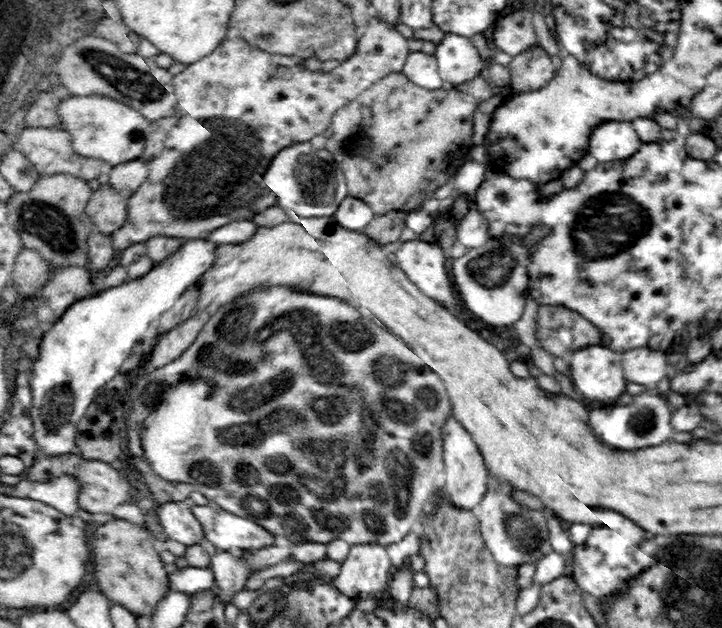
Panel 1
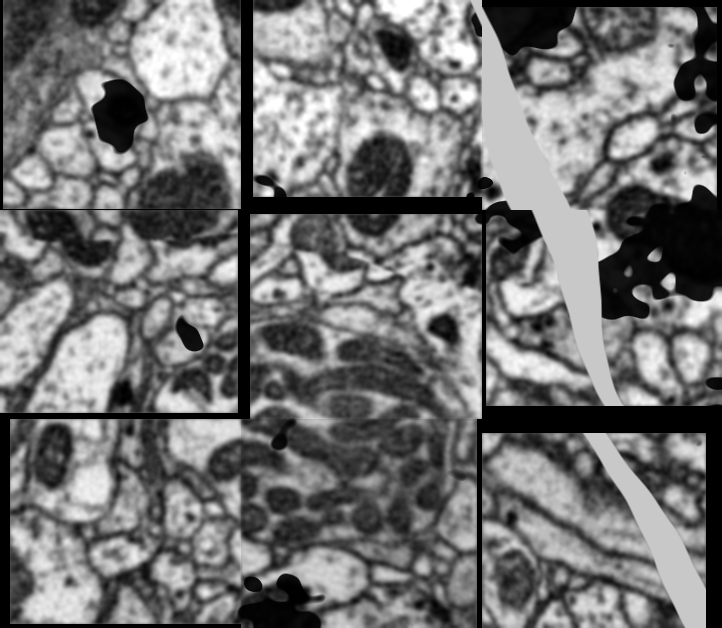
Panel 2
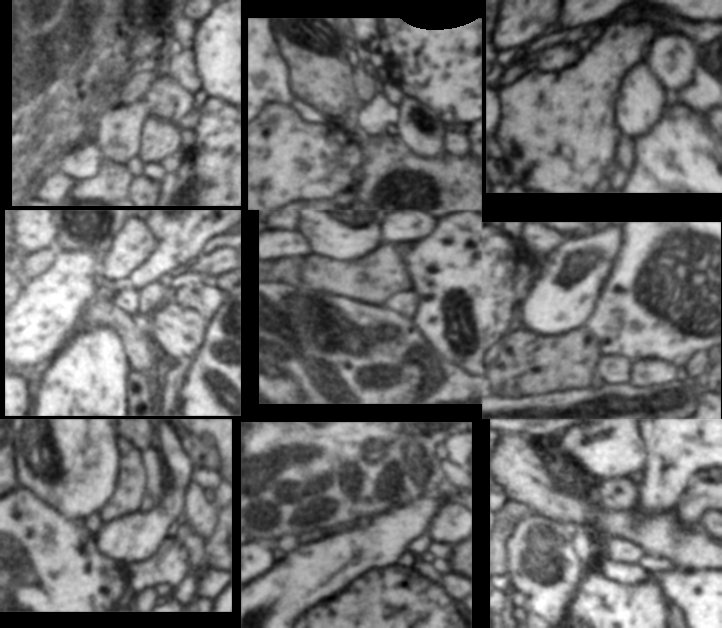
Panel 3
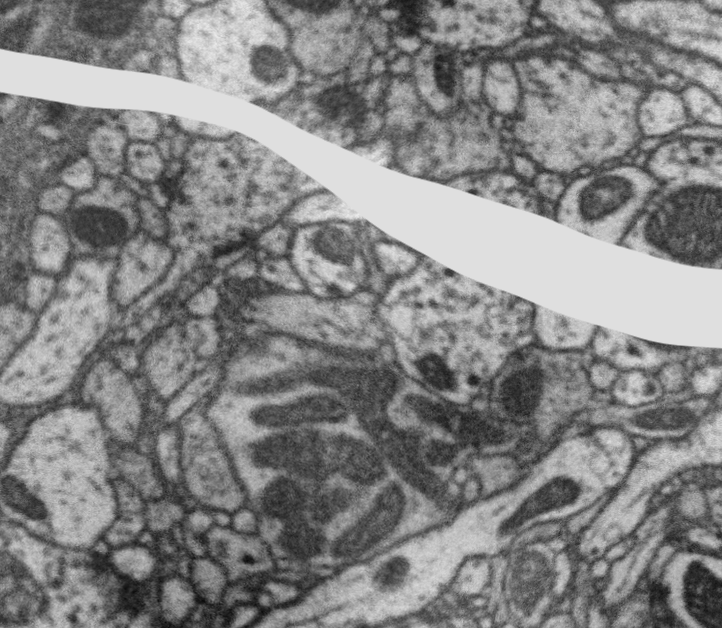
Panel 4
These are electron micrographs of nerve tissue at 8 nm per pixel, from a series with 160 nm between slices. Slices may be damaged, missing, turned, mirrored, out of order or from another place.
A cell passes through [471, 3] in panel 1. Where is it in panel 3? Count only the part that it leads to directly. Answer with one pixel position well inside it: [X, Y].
[520, 19]

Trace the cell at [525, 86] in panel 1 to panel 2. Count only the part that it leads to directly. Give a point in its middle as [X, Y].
[543, 71]

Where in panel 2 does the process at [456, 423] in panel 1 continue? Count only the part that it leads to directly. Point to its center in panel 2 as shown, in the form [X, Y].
[465, 524]

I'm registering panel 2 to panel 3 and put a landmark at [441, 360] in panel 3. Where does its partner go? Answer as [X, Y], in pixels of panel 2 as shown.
[437, 381]

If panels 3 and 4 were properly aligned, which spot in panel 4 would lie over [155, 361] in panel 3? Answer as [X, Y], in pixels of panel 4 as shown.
[138, 405]

